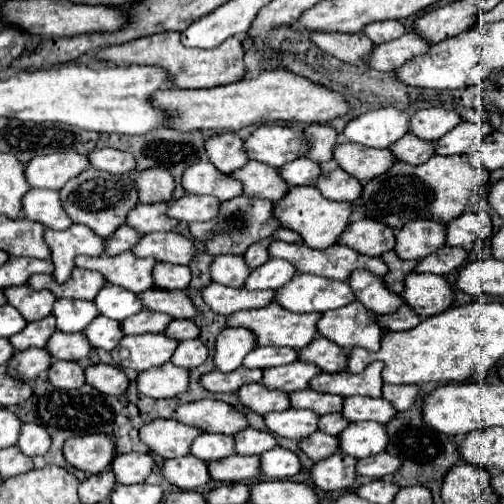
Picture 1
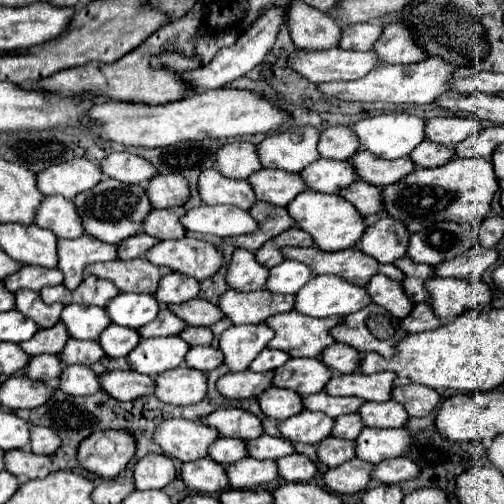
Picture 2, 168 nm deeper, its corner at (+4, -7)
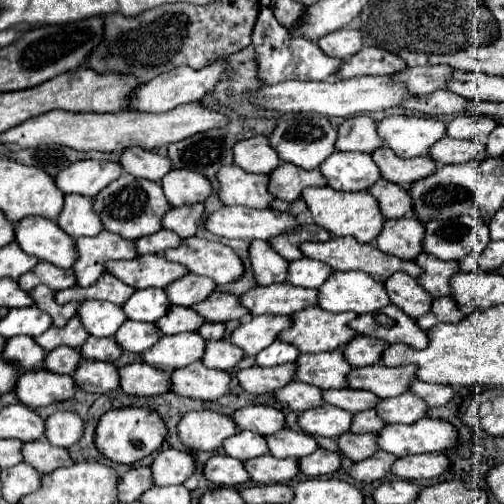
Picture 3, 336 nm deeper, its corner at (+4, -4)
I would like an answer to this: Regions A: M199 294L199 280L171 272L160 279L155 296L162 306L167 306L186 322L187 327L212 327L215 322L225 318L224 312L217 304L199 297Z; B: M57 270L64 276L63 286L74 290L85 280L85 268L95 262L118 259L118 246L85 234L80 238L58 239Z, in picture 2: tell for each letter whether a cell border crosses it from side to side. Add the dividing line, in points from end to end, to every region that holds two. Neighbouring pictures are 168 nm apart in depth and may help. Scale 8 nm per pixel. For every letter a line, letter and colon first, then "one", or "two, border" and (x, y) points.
A: two, border (199, 297), (188, 299), (181, 303), (166, 305)
B: one

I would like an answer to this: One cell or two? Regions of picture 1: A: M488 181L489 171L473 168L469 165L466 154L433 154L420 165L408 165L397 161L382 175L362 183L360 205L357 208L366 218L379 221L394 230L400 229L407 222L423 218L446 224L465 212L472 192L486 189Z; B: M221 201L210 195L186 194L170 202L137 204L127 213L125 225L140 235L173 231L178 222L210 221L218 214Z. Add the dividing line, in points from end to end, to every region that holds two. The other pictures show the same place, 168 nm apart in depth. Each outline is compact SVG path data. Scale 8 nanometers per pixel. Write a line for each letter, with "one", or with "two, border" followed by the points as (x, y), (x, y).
A: one
B: two, border (168, 202), (166, 212), (179, 221)

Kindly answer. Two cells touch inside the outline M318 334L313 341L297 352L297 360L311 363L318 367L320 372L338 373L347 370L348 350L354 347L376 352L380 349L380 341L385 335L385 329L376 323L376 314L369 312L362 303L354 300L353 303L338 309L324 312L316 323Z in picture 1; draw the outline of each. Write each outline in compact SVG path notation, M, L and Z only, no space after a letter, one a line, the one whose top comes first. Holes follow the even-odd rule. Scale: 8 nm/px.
M356 300L345 307L321 314L316 330L346 350L360 347L370 352L380 349L381 338L385 335L385 329L376 323L376 314Z
M316 334L313 341L297 352L297 360L311 363L320 372L338 373L347 370L348 350Z

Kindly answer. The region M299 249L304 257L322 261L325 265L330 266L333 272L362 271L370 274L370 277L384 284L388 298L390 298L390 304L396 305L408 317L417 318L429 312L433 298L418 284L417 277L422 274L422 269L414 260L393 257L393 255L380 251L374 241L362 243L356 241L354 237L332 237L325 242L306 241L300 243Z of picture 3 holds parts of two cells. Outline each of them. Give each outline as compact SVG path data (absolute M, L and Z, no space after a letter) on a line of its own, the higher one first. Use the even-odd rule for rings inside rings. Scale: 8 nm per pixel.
M344 237L344 238L330 238L329 241L325 242L310 242L306 241L300 243L299 249L303 253L304 257L309 257L310 259L317 259L317 261L322 261L325 265L330 266L333 272L340 271L362 271L366 274L370 274L376 281L384 284L384 281L388 279L392 274L398 271L403 271L407 273L410 277L420 277L422 274L422 269L417 265L414 260L404 260L402 258L393 257L393 255L383 253L378 247L376 247L375 242L362 243L356 241L354 237Z
M398 271L384 281L384 286L390 304L396 305L408 317L417 318L429 312L433 298L418 284L417 278Z

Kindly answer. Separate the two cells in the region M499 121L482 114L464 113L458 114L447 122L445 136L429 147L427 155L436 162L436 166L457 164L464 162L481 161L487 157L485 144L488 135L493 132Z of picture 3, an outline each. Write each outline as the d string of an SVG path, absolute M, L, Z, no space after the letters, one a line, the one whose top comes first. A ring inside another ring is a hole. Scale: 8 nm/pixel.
M473 112L458 114L447 122L445 136L486 144L488 135L493 132L498 123L499 121L493 117L482 114Z
M444 136L429 147L427 155L436 166L481 161L487 157L485 144Z

